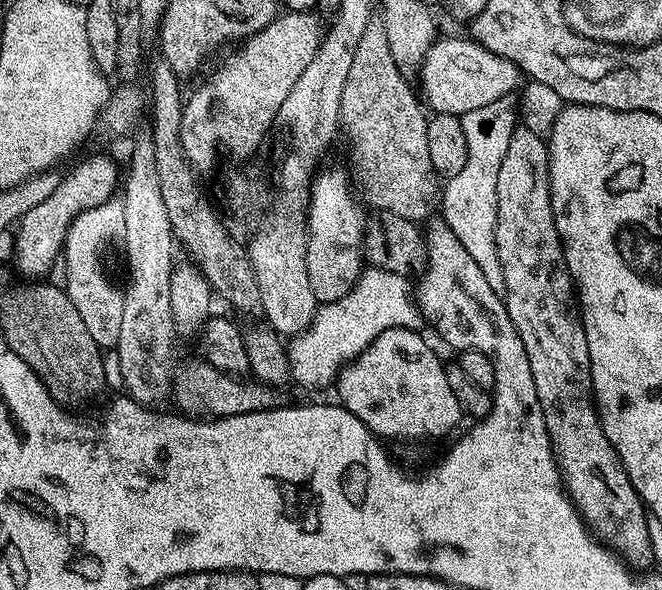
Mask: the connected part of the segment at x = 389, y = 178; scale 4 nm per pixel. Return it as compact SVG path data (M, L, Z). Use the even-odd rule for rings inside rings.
M369 23L368 28L362 34L362 38L358 42L358 46L354 50L354 56L350 62L350 70L346 74L346 84L342 86L342 96L340 102L340 123L339 127L348 131L348 140L352 143L352 156L356 159L356 168L360 173L354 176L355 183L358 185L359 195L362 197L365 205L373 204L374 207L380 208L381 213L389 212L390 214L398 214L398 218L406 218L417 222L424 222L433 215L434 209L438 204L438 197L442 192L442 180L436 171L434 162L430 162L430 142L428 141L428 123L429 117L424 117L426 113L425 105L422 103L421 97L416 96L408 89L408 84L404 81L405 73L402 71L396 59L390 54L390 46L386 42L386 34L383 27L379 23Z

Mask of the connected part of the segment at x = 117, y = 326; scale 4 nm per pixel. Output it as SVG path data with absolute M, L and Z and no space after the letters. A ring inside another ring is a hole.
M104 202L96 206L93 211L86 210L78 215L70 214L66 241L62 251L62 264L64 262L65 280L62 287L73 303L74 308L82 317L96 345L102 350L115 349L119 339L119 331L122 330L122 306L124 305L123 291L118 287L112 288L105 277L104 268L100 260L110 240L123 235L124 221L117 213L115 203ZM116 210L116 214L114 213Z

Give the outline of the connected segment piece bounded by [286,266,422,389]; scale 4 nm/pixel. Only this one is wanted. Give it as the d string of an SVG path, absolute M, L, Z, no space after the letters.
M365 267L358 282L345 296L338 298L338 302L320 304L310 327L287 341L291 383L300 388L331 389L344 366L357 360L378 334L391 328L419 329L420 324L420 305L416 303L409 277L390 274L390 270Z

